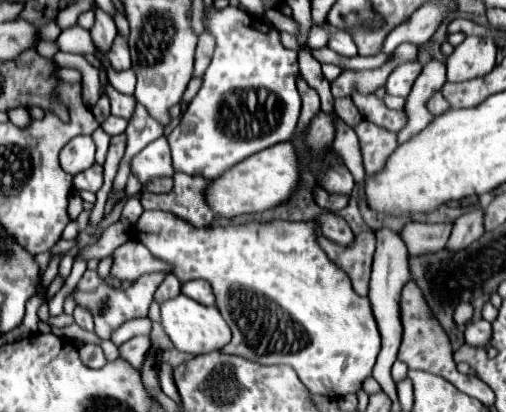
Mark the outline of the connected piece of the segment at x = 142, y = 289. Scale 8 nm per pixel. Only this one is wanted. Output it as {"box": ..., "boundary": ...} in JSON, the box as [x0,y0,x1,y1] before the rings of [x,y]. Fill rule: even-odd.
{"box":[74,270,166,340],"boundary":[[[86,270],[84,276],[82,276],[82,280],[80,280],[78,286],[76,286],[74,298],[76,298],[78,306],[84,306],[84,308],[88,308],[88,310],[92,312],[94,324],[96,324],[96,328],[94,328],[96,336],[98,336],[100,340],[110,340],[110,334],[112,334],[120,324],[124,324],[124,322],[128,322],[128,320],[132,320],[132,318],[148,316],[148,308],[150,308],[150,304],[152,304],[154,292],[156,292],[156,288],[162,284],[162,278],[164,278],[164,276],[166,276],[166,274],[144,274],[142,278],[138,278],[136,282],[132,282],[128,288],[116,290],[116,288],[108,288],[108,284],[102,282],[96,272]]]}

